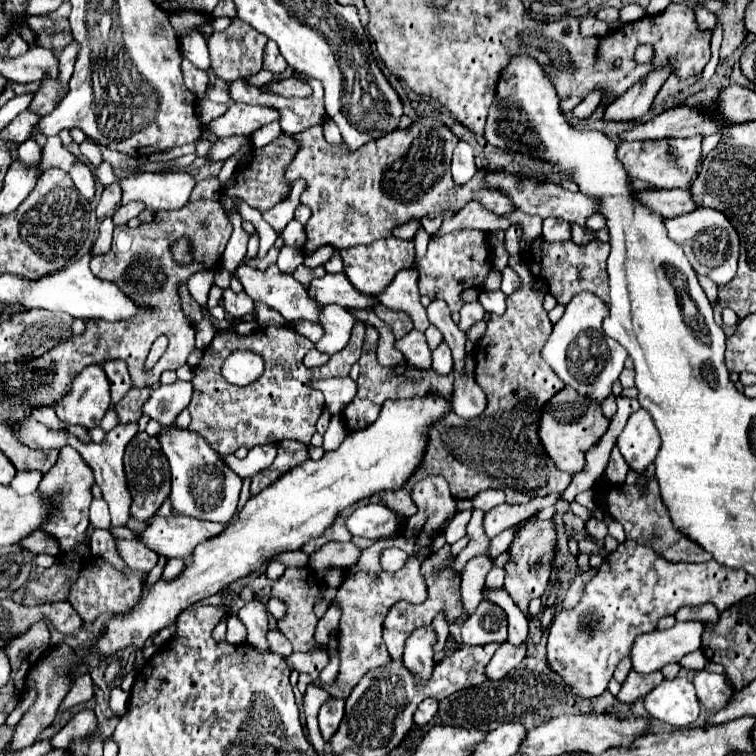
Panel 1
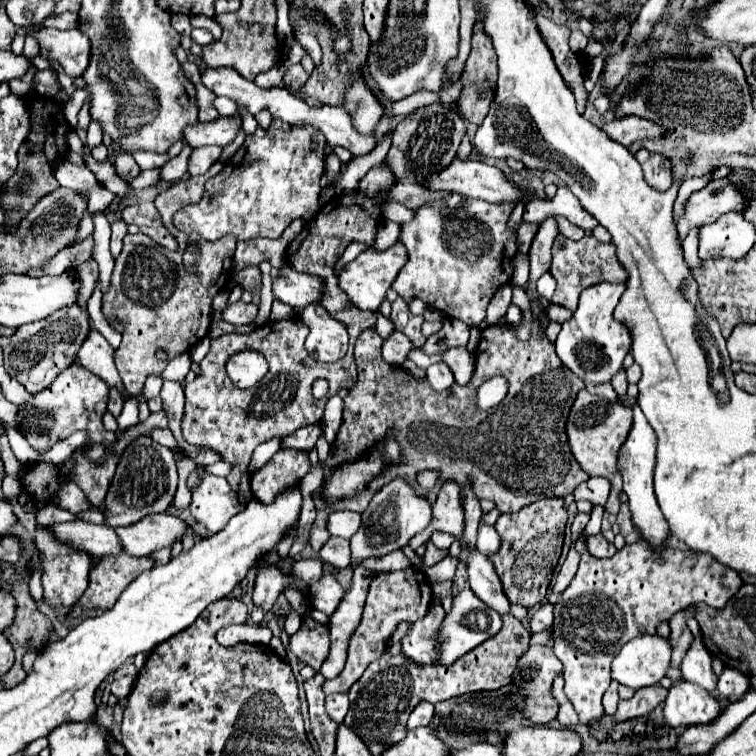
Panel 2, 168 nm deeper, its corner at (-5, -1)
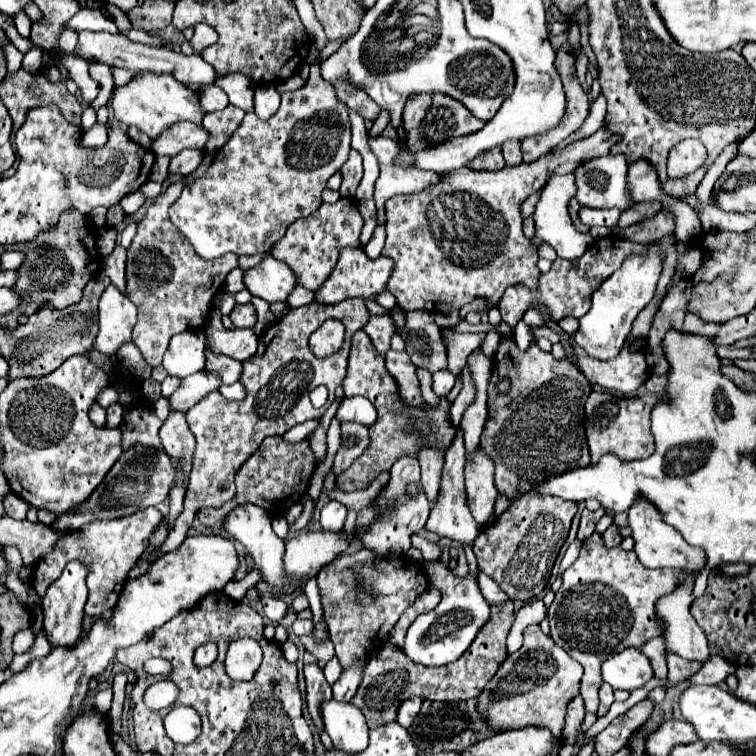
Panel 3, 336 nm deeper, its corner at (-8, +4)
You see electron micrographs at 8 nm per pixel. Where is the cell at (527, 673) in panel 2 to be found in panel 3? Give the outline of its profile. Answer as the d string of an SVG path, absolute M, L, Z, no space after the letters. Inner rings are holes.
M534 624L524 630L522 648L512 652L502 662L490 684L486 684L478 696L478 710L494 728L512 730L524 726L546 726L560 742L566 704L578 694L580 678L582 666L558 648L550 636L544 636L540 626Z

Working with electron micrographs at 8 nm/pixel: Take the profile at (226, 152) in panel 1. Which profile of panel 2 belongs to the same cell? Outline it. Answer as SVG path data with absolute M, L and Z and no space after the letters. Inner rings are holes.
M217 145L193 149L193 153L189 155L187 173L189 175L203 175L219 159L219 155L221 155L221 147L217 147Z

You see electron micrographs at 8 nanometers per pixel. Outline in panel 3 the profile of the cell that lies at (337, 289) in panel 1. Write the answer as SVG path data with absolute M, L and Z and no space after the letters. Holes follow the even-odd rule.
M266 256L258 266L244 272L244 282L250 294L266 302L284 302L298 286L298 276L284 262Z

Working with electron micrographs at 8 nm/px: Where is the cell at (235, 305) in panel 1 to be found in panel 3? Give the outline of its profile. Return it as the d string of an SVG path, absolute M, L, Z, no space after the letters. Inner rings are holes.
M236 304L230 312L230 320L236 328L252 328L256 324L256 310L252 304Z

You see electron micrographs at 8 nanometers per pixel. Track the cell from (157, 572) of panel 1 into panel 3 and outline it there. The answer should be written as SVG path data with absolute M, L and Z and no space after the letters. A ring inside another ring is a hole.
M184 414L180 416L168 416L160 428L160 440L164 446L164 452L172 458L176 468L184 476L184 484L188 484L188 474L192 472L192 456L196 448L194 434L190 432Z

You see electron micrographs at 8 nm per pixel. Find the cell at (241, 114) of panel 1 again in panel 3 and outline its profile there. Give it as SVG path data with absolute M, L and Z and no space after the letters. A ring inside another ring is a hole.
M178 122L170 126L158 140L152 142L152 150L158 156L176 156L186 148L204 148L210 138L210 132L204 126Z

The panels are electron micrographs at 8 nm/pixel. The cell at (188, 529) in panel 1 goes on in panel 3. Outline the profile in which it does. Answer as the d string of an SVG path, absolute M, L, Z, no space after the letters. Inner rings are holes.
M146 508L142 512L136 512L134 516L124 516L124 518L116 518L116 520L98 520L92 524L86 524L78 532L58 540L54 552L42 556L42 560L36 562L36 568L32 574L32 586L36 588L36 592L40 596L44 596L48 584L52 584L60 576L66 562L80 560L90 570L88 572L90 596L86 602L86 614L94 616L94 618L106 616L118 602L118 596L126 582L126 572L130 572L130 568L136 564L136 560L148 548L150 536L156 532L156 528L160 526L162 520L164 520L164 516L158 512L158 508Z

